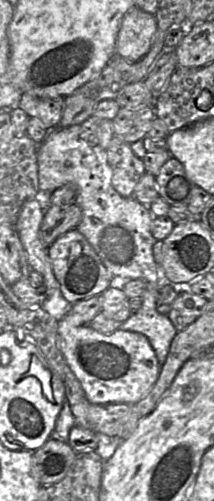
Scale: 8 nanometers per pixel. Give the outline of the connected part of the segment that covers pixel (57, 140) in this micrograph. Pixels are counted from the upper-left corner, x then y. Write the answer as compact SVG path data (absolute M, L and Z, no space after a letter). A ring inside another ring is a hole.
M80 125L56 127L49 130L46 138L38 145L40 193L51 193L67 183L75 184L78 188L75 204L82 211L82 219L76 229L88 240L112 278L120 277L127 281L140 279L147 283L141 308L121 323L120 330L146 336L162 366L178 331L168 315L160 314L156 309L159 290L168 282L162 277L153 255L156 242L151 233L153 215L148 206L134 197L123 197L114 189L105 150L91 147L80 133Z

